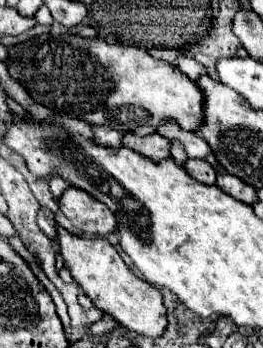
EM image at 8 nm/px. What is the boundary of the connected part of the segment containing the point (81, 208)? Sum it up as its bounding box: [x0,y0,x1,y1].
[59,187,117,237]

